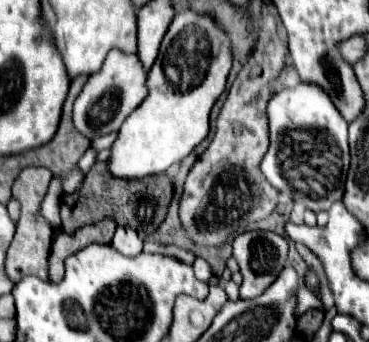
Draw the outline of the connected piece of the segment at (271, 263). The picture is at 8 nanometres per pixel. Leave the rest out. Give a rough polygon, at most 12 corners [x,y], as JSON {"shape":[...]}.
{"shape":[[274,232],[234,238],[240,300],[262,294],[286,268],[288,240]]}

